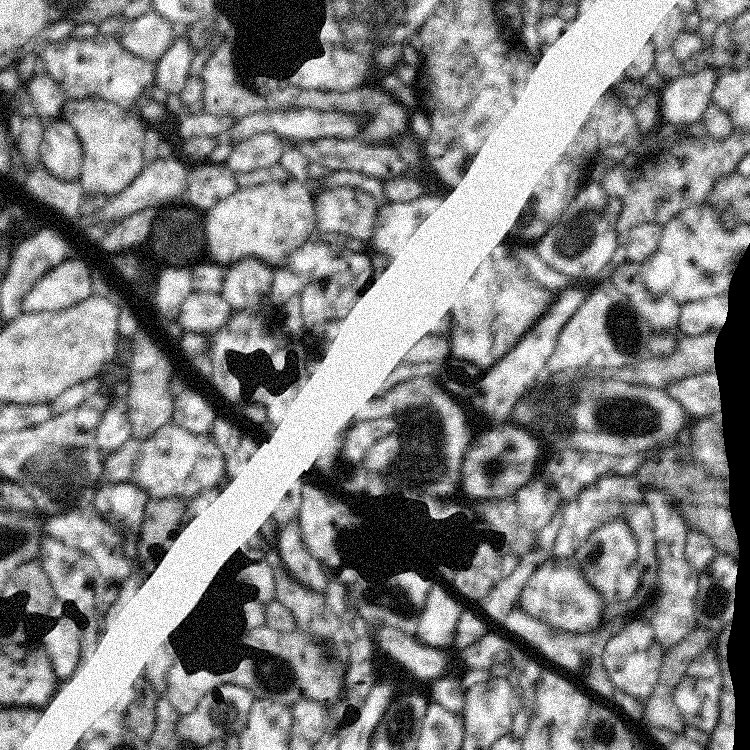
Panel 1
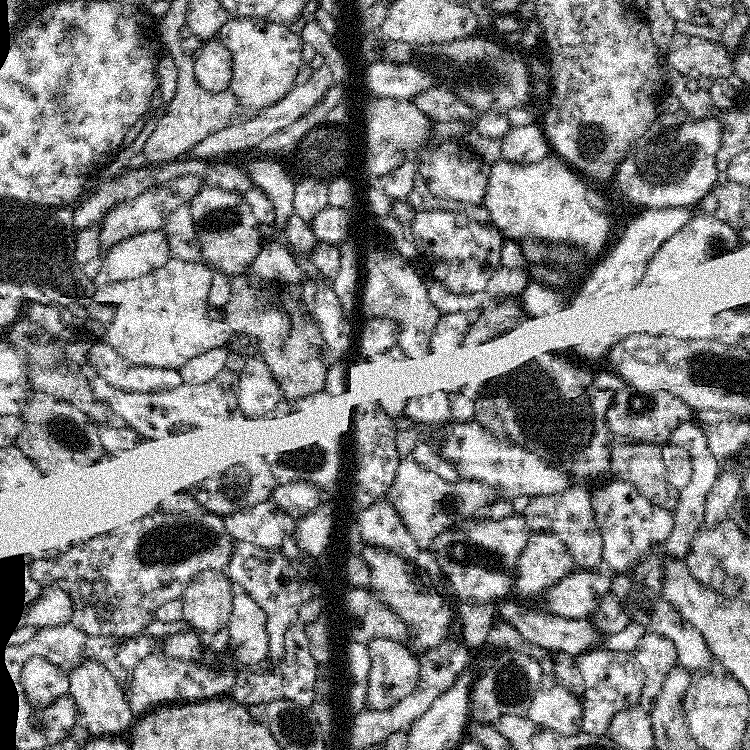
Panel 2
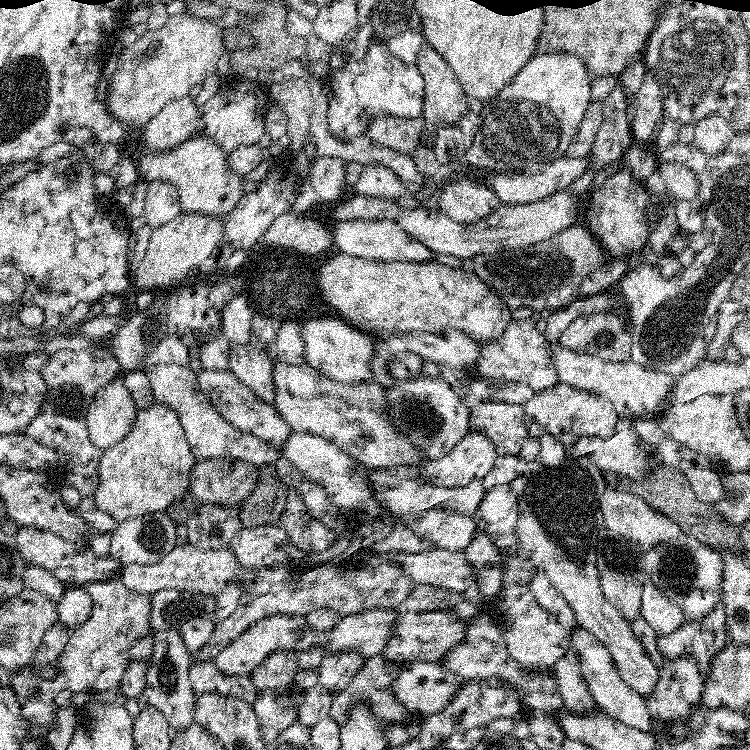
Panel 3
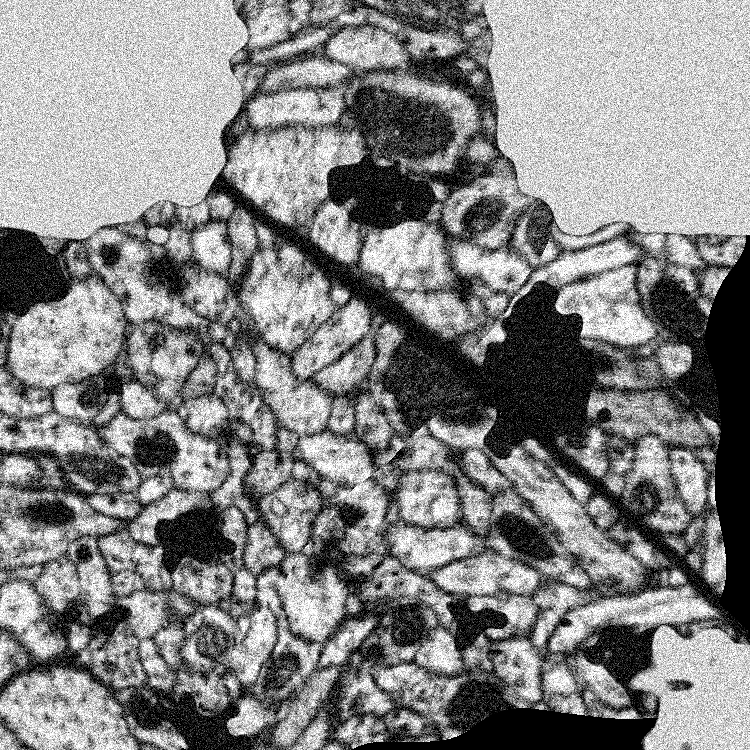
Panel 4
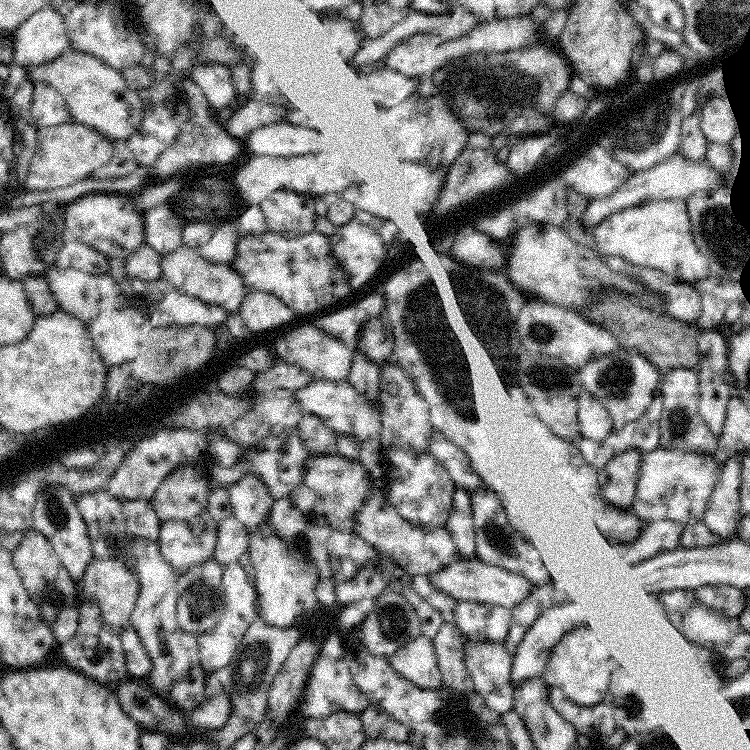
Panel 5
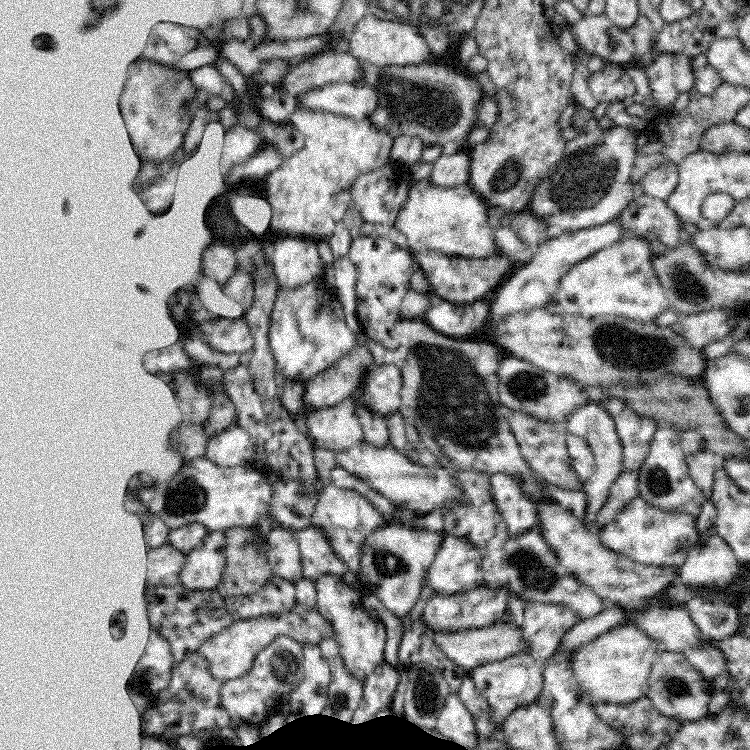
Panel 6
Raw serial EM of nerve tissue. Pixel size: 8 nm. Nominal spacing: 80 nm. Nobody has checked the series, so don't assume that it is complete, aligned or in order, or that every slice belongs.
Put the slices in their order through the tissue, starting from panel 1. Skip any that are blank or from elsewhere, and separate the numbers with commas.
1, 2, 6, 4, 5, 3

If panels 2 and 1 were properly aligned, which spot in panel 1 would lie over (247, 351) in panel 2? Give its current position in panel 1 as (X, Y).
(115, 382)

